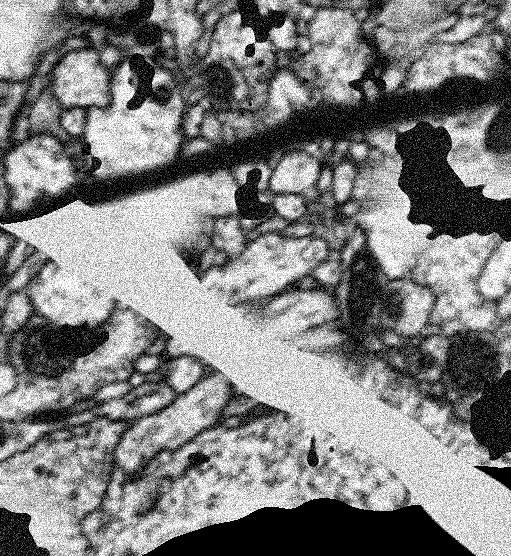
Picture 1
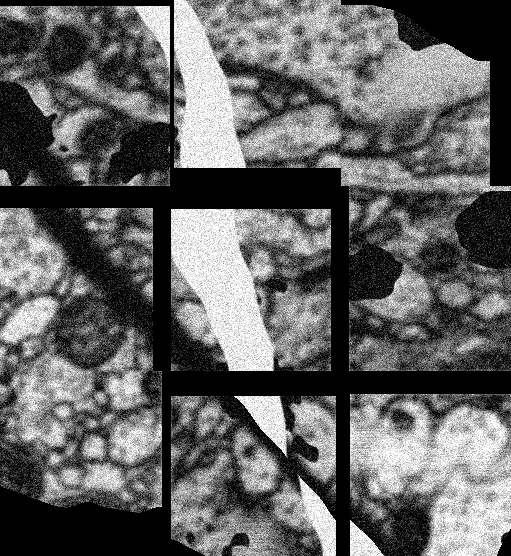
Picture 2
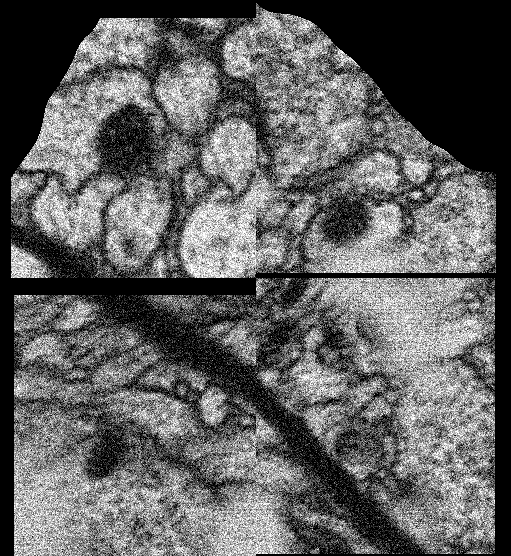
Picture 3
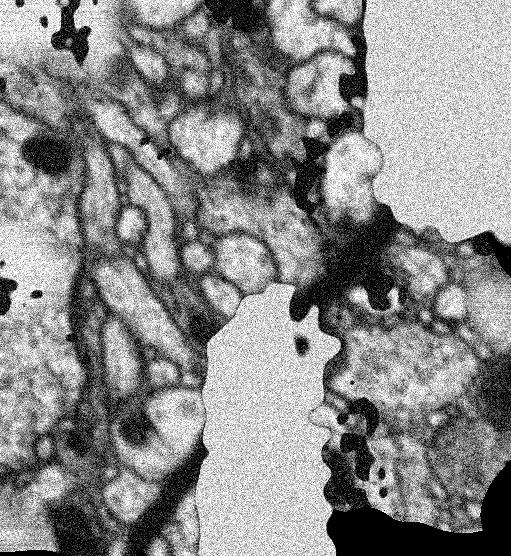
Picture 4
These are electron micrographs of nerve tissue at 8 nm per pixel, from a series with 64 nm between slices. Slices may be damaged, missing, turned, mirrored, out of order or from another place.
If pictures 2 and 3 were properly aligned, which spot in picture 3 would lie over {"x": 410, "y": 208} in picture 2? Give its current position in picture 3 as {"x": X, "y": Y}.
{"x": 142, "y": 368}

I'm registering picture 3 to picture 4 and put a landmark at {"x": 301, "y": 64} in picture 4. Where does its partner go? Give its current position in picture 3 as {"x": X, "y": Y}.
{"x": 105, "y": 240}

